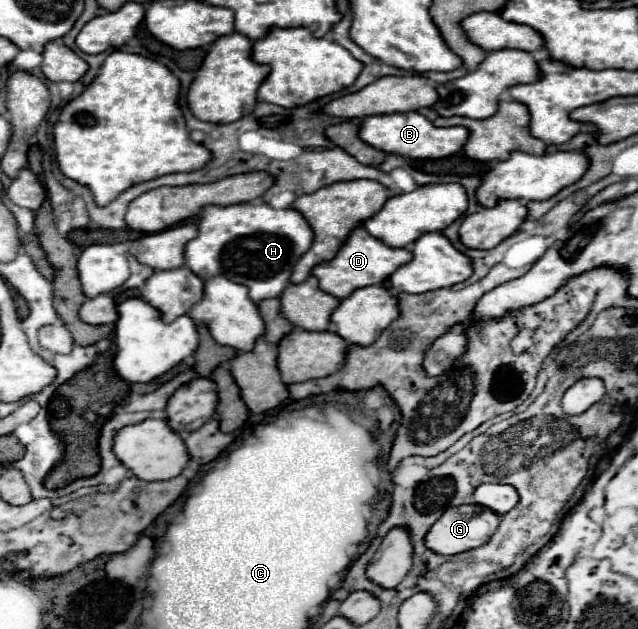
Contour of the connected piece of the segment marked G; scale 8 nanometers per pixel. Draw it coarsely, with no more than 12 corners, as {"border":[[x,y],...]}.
{"border":[[474,504],[448,508],[424,546],[442,556],[486,544],[500,516]]}

